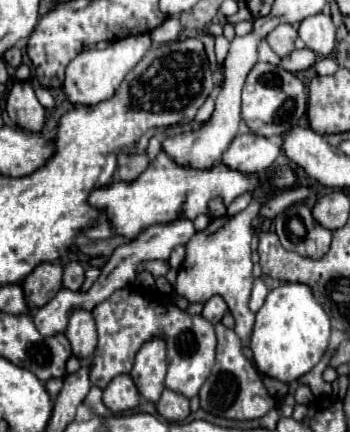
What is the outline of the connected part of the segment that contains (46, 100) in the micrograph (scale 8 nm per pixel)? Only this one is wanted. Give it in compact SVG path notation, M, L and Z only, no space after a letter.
M36 86L36 96L38 96L40 104L42 104L46 110L52 110L52 108L54 108L54 98L52 98L52 94L50 94L48 88Z

